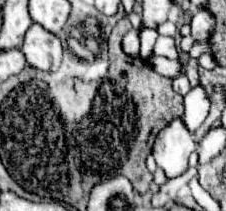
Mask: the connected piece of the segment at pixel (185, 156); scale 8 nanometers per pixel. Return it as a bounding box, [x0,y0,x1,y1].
[153,118,197,178]

